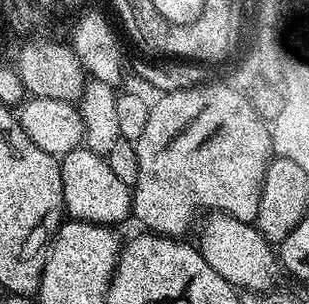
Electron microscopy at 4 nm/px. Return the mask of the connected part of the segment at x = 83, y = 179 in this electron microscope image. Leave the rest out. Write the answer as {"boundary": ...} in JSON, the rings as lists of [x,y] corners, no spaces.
{"boundary":[[[85,145],[72,149],[72,153],[61,156],[60,162],[62,164],[62,188],[64,189],[64,211],[71,220],[79,223],[99,223],[101,225],[115,225],[114,223],[122,223],[132,215],[132,191],[131,188],[124,185],[124,181],[120,181],[120,177],[116,177],[116,173],[112,173],[112,169],[106,163],[105,158],[96,153],[92,153]]]}

